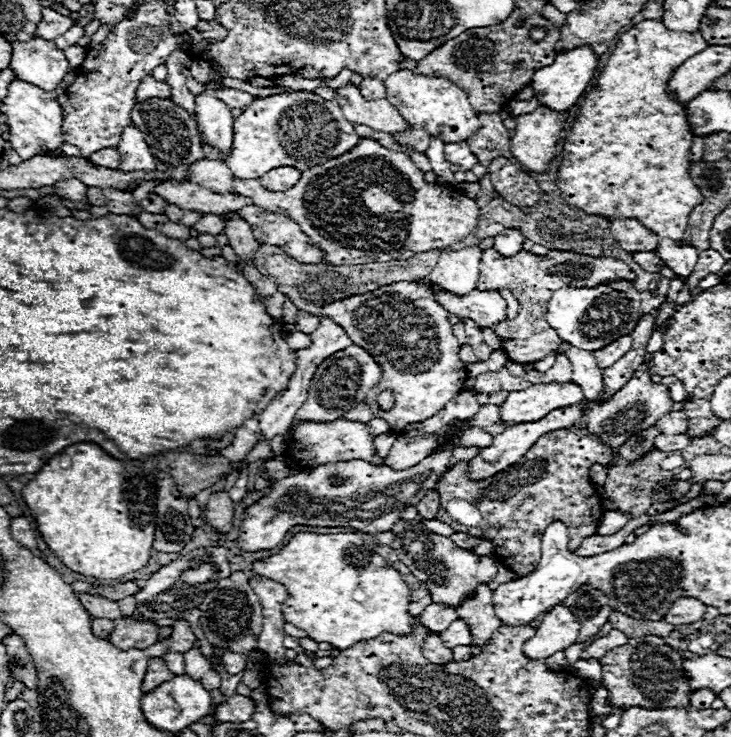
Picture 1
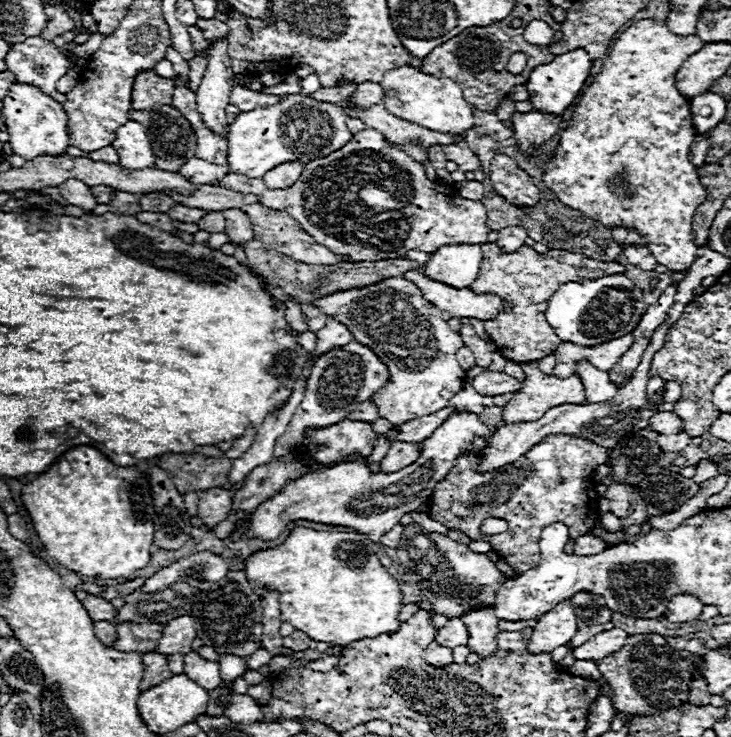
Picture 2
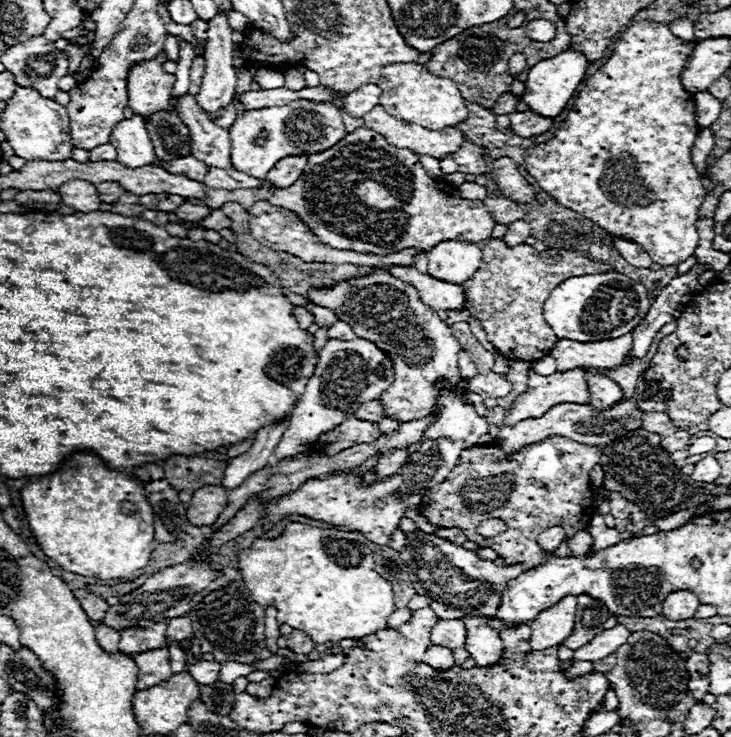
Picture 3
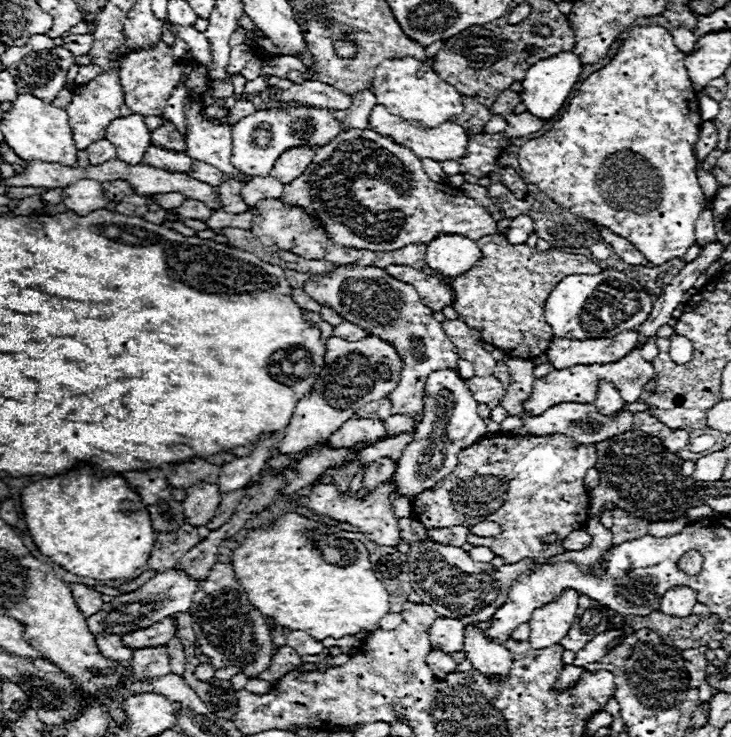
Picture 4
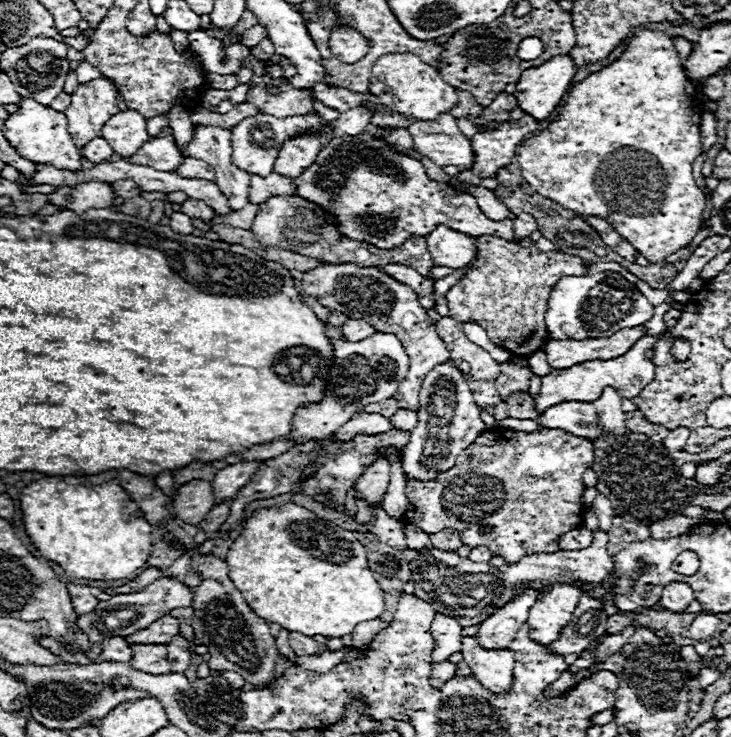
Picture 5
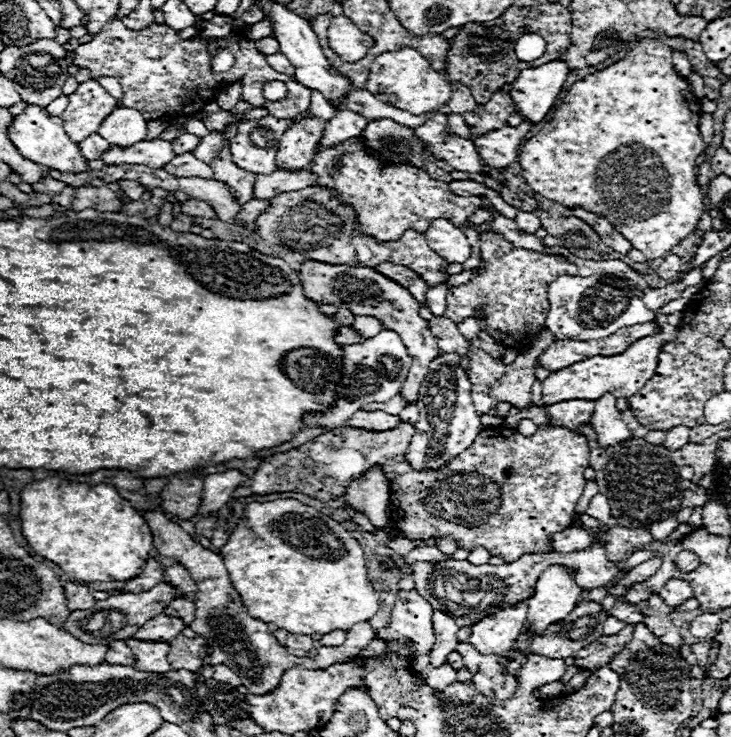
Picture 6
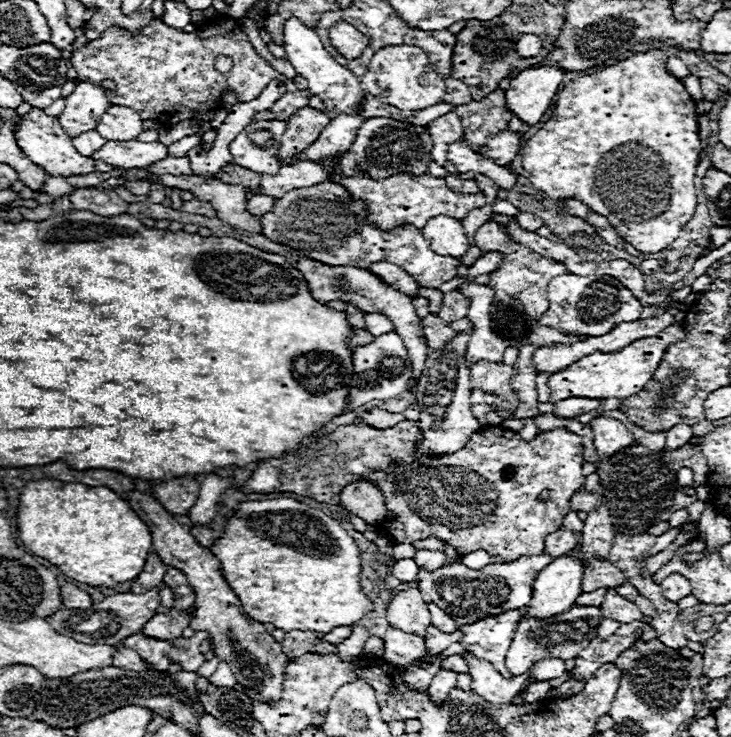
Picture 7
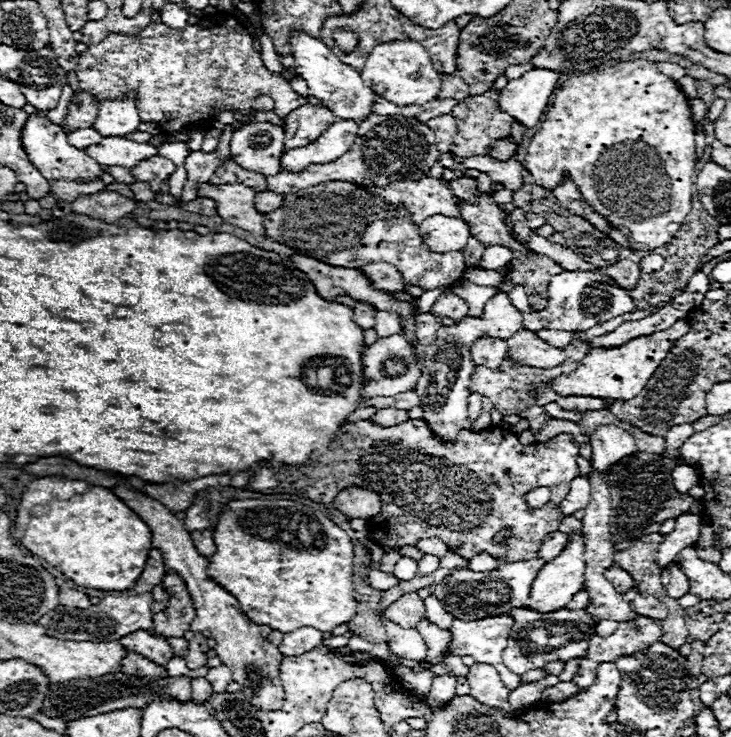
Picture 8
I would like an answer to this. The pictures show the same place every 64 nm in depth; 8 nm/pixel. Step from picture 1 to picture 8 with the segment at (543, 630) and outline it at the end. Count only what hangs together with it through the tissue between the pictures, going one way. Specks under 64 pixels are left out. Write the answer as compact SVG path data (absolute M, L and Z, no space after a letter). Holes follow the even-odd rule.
M570 532L568 536L570 536L570 542L568 542L566 550L558 558L546 562L542 566L542 570L538 570L538 574L532 582L530 602L528 602L528 606L532 610L554 612L554 610L566 608L566 604L582 590L582 584L584 584L584 542L582 542L580 534Z

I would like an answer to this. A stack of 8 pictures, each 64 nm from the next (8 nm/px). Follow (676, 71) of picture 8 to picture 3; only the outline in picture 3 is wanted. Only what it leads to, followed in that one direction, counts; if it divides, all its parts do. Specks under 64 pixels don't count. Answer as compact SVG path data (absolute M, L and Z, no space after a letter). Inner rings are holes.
M678 18L678 20L670 22L668 26L670 26L670 32L674 36L678 36L680 40L696 40L696 36L694 36L694 22L690 18Z

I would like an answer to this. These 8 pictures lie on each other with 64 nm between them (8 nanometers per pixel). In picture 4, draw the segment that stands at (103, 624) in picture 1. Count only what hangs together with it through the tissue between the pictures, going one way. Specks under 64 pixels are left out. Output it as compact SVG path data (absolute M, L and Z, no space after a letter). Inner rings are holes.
M98 634L96 644L100 652L110 660L130 660L132 658L132 650L122 646L122 638L118 634Z

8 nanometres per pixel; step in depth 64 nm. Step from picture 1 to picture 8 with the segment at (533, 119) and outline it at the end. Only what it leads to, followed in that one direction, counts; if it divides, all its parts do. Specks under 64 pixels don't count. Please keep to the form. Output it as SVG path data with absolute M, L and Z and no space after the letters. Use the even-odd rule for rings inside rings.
M500 138L498 142L494 142L494 146L490 146L490 156L500 160L500 162L506 162L510 156L514 156L518 150L518 144L510 138Z

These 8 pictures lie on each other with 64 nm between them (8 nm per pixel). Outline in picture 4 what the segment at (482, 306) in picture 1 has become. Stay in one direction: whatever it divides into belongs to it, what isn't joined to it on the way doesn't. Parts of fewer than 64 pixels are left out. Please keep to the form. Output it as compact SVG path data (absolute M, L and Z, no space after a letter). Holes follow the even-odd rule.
M396 264L386 266L386 272L392 278L398 278L400 282L412 284L418 290L422 302L432 312L438 312L444 306L452 306L454 302L454 288L450 284L444 284L436 276L426 276L422 270L416 270L412 266L396 266Z

